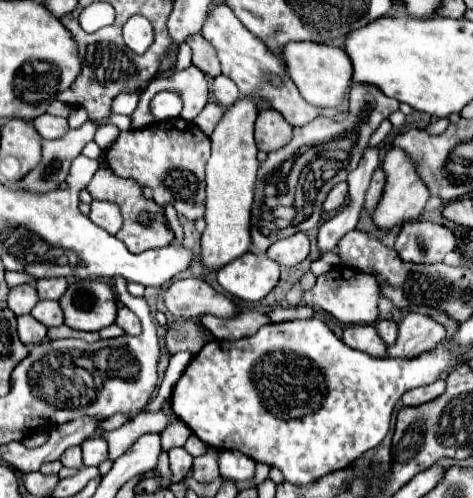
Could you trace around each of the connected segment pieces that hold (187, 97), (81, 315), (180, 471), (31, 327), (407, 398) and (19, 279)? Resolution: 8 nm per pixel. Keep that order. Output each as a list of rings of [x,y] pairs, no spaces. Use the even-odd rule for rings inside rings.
[[[195,66],[175,72],[169,78],[155,78],[147,90],[177,90],[183,100],[181,118],[187,122],[191,122],[205,108],[209,96],[205,74]]]
[[[77,280],[69,284],[59,300],[65,324],[75,330],[97,332],[111,326],[117,316],[117,298],[113,290],[99,280]]]
[[[171,448],[169,450],[169,462],[171,462],[171,472],[173,472],[173,482],[179,482],[191,470],[193,456],[189,456],[185,452],[185,448]]]
[[[25,314],[25,316],[17,316],[17,324],[19,324],[19,338],[23,344],[27,346],[33,346],[33,344],[39,344],[45,340],[47,336],[47,328],[37,322],[31,314]]]
[[[437,380],[429,386],[421,386],[421,388],[413,388],[409,390],[401,400],[405,406],[419,406],[419,404],[425,404],[425,402],[431,402],[435,400],[437,396],[441,396],[445,390],[445,380]]]
[[[7,272],[7,274],[5,274],[5,282],[13,288],[13,286],[23,284],[23,282],[33,284],[33,278],[31,278],[31,276],[27,276],[27,274],[21,274],[21,272]]]

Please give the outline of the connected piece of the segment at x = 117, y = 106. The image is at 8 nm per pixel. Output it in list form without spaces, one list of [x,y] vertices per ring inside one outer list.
[[[135,90],[135,92],[125,92],[125,94],[119,94],[115,100],[113,100],[113,106],[111,106],[111,114],[125,114],[125,116],[131,116],[139,104],[139,98],[141,98],[141,90]]]

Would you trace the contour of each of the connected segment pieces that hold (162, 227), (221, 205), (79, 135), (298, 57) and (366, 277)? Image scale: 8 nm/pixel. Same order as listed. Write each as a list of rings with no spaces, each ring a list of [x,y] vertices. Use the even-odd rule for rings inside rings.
[[[99,168],[89,182],[87,190],[94,200],[117,202],[123,214],[123,228],[115,234],[129,250],[149,250],[149,248],[163,248],[169,246],[173,240],[173,230],[167,224],[165,210],[155,204],[153,200],[145,200],[143,192],[133,180],[115,176],[109,168]]]
[[[257,94],[241,96],[225,110],[221,122],[213,130],[211,158],[207,160],[207,228],[201,234],[201,262],[209,270],[219,270],[231,260],[245,254],[251,246],[249,216],[257,176],[257,146],[253,140],[253,126],[257,120]]]
[[[87,120],[81,128],[69,130],[59,140],[41,138],[42,159],[37,168],[33,168],[17,188],[31,192],[49,192],[55,190],[69,174],[71,162],[81,154],[83,146],[95,138],[95,132],[101,124]]]
[[[289,42],[283,50],[285,64],[289,66],[289,76],[299,88],[301,96],[319,108],[339,108],[349,94],[353,80],[353,64],[349,56],[335,46],[313,44],[313,42]]]
[[[339,266],[331,272],[319,276],[317,284],[309,292],[305,292],[303,302],[307,306],[323,308],[325,312],[333,314],[343,324],[373,324],[379,316],[379,308],[377,308],[379,284],[377,284],[375,276],[371,276],[371,274]]]

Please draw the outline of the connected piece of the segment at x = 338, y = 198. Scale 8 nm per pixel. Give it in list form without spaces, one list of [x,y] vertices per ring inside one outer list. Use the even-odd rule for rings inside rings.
[[[341,182],[341,184],[337,184],[337,186],[329,192],[329,196],[327,196],[323,208],[325,208],[327,212],[337,210],[337,208],[341,208],[341,206],[345,204],[347,196],[349,196],[349,184],[347,184],[347,182]]]

